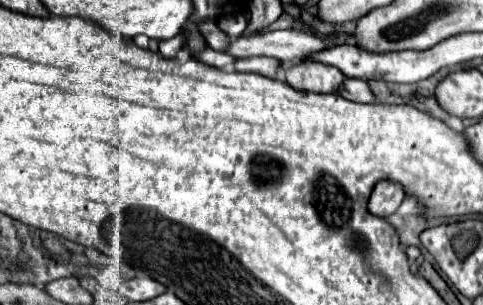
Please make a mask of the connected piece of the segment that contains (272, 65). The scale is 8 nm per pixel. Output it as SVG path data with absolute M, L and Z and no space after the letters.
M239 58L235 60L237 72L255 72L267 78L275 78L275 72L279 68L279 60L273 58Z

